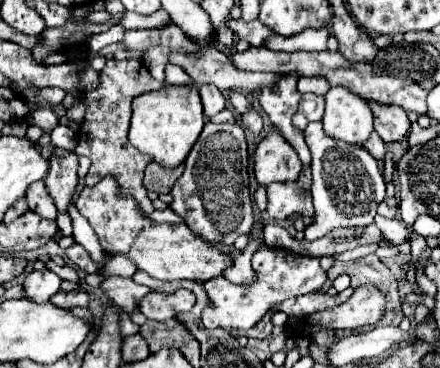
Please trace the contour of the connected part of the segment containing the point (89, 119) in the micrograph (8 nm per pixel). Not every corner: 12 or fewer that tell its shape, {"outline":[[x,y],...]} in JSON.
{"outline":[[107,60],[75,152],[85,184],[113,176],[143,214],[151,158],[127,140],[131,102],[161,88],[139,60]]}

